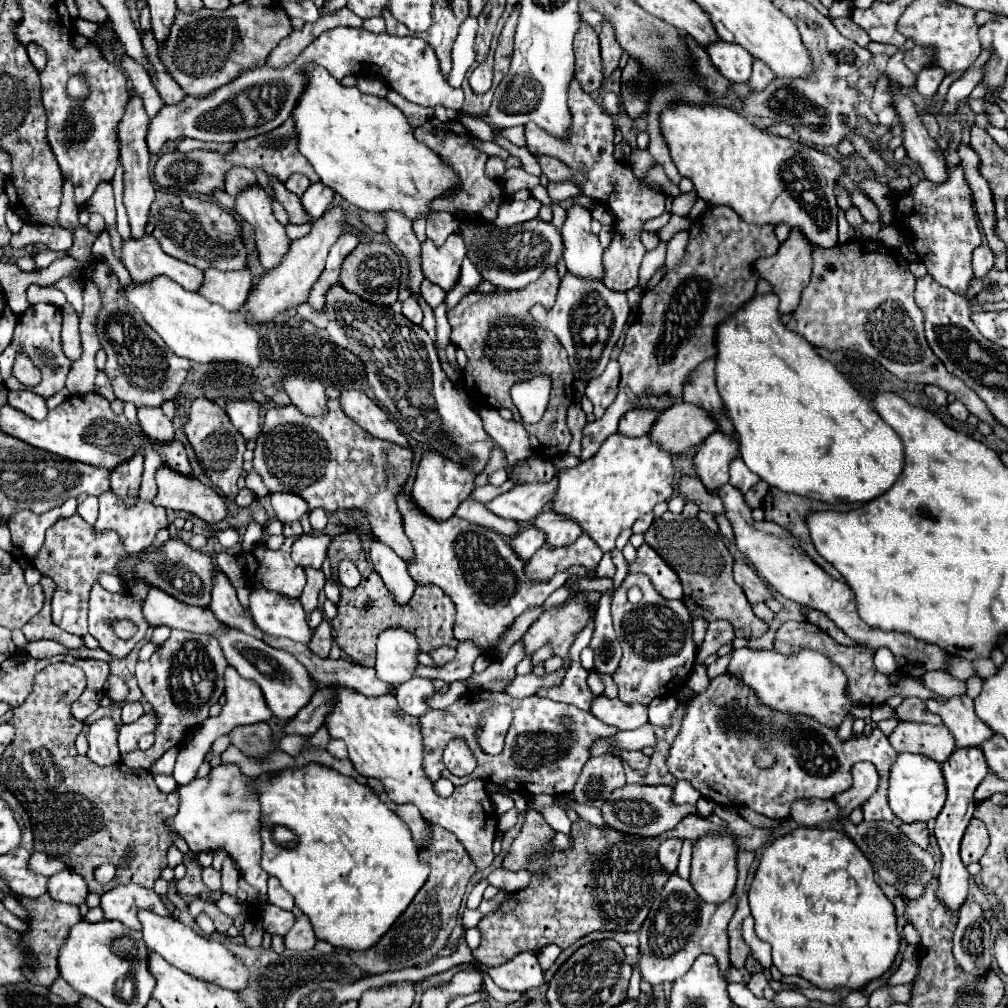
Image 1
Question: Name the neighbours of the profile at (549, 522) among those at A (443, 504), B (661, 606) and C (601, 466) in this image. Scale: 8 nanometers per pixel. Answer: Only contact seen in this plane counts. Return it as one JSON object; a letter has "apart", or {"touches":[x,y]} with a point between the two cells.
{"A":"apart","B":"apart","C":{"touches":[569,517]}}

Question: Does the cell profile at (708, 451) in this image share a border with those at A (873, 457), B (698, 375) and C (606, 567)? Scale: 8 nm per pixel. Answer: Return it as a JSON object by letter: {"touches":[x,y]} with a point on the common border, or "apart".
{"A":{"touches":[738,443]},"B":{"touches":[725,432]},"C":"apart"}

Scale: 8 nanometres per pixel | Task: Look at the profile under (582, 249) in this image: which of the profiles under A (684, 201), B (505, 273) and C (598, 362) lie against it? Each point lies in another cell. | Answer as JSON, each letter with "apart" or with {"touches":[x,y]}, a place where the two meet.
{"A":"apart","B":{"touches":[563,243]},"C":{"touches":[583,278]}}

